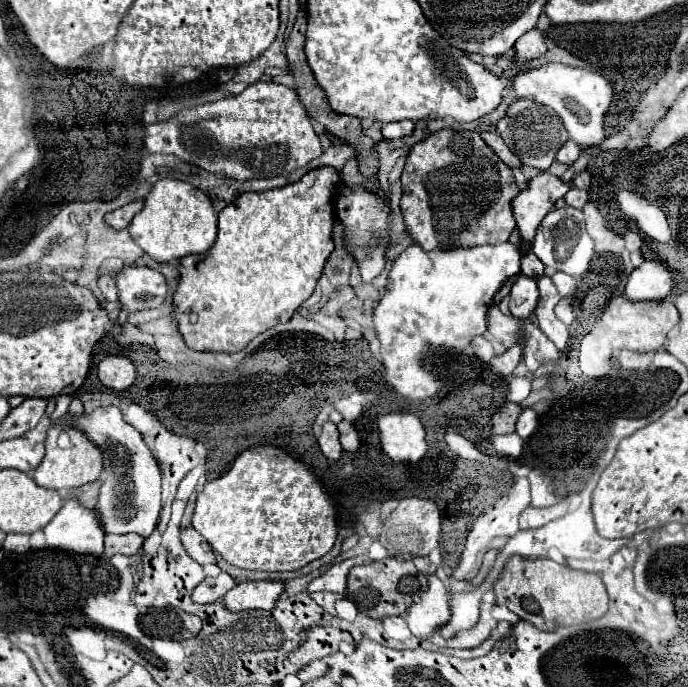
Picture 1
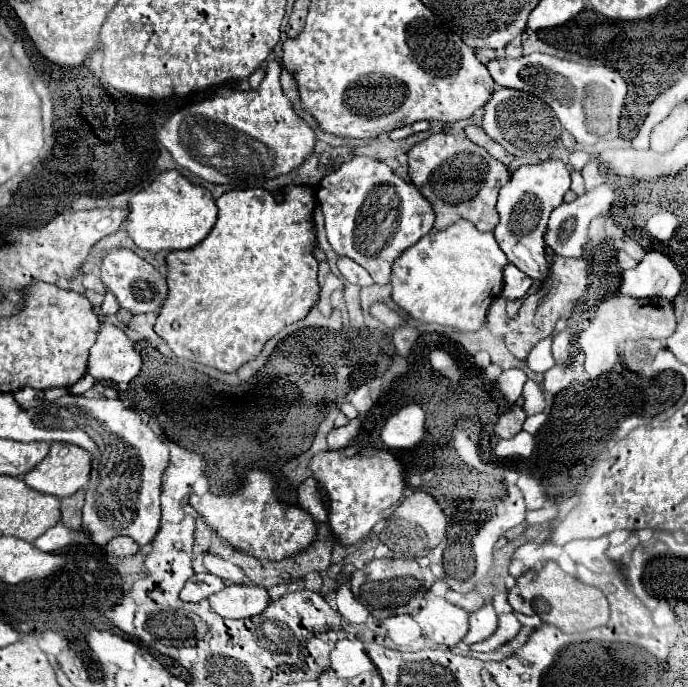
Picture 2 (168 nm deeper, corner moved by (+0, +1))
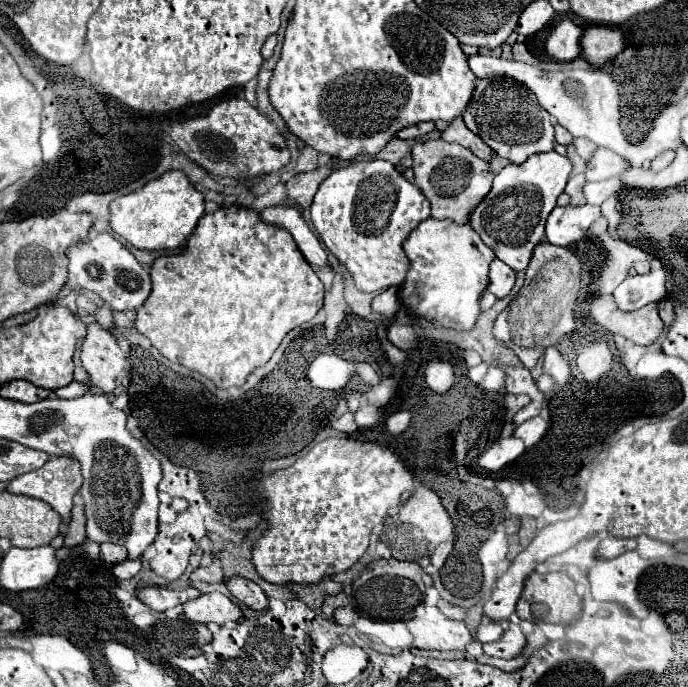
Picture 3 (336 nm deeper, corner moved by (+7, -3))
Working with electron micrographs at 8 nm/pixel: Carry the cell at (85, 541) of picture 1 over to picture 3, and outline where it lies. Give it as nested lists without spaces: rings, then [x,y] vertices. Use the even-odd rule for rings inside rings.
[[[51,546],[11,548],[1,564],[1,586],[11,592],[37,590],[57,574],[55,550]]]

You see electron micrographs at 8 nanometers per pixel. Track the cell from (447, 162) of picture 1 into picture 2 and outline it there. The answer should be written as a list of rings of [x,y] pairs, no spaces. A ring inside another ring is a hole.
[[[432,134],[408,152],[408,166],[412,182],[420,186],[422,194],[436,208],[436,228],[448,228],[456,220],[466,218],[482,232],[494,230],[498,222],[498,192],[510,180],[510,172],[502,162],[494,160],[484,148],[476,146],[464,136]]]

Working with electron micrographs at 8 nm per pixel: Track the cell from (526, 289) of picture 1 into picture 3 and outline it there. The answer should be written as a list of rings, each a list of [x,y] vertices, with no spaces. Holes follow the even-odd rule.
[[[493,260],[487,290],[493,292],[497,298],[505,298],[505,296],[509,296],[513,286],[515,286],[515,272],[501,260]]]

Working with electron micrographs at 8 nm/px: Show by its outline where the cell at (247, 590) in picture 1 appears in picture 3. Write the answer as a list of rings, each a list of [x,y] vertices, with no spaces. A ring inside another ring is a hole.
[[[213,592],[213,594],[203,594],[195,600],[189,600],[185,604],[185,616],[201,624],[207,624],[207,622],[225,624],[225,622],[241,622],[243,610],[225,594]]]

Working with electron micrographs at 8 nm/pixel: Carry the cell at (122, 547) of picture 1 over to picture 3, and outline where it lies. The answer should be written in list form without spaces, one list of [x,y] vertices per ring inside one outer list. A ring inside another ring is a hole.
[[[101,544],[101,560],[107,564],[119,564],[123,560],[127,560],[127,548],[119,546],[119,544]]]

